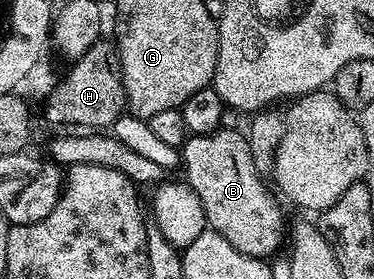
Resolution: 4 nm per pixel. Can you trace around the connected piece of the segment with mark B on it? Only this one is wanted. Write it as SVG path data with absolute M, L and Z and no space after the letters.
M221 128L205 137L190 137L179 158L183 170L185 166L184 181L202 201L208 229L223 236L231 248L247 258L269 260L284 242L286 245L287 226L285 230L281 206L273 199L274 191L265 187L262 171L253 163L248 137L242 131Z

